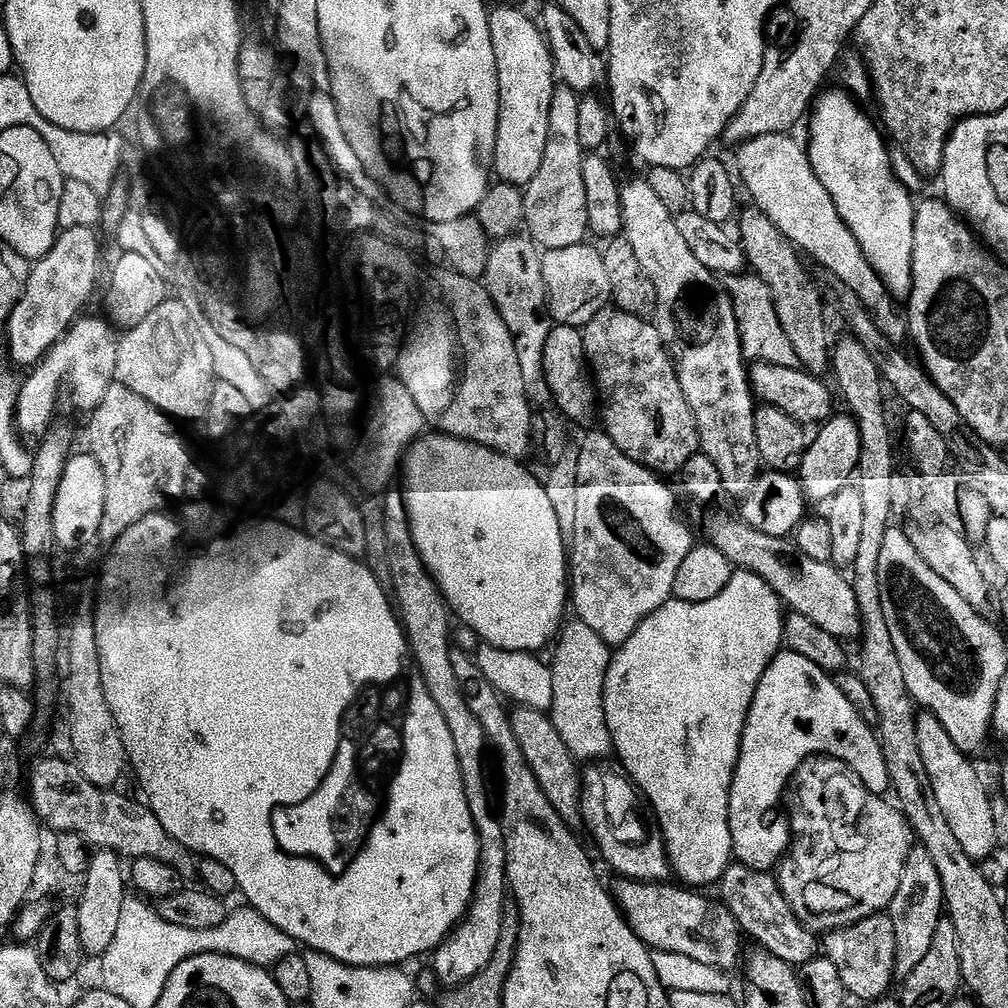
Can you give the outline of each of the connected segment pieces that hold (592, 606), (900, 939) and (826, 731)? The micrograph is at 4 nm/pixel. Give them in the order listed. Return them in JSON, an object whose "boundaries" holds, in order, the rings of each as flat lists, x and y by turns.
{"boundaries":[[[597,430,590,433,581,442,580,448,578,447,576,457,578,458,578,507,574,514,574,530,570,534,570,604,573,609,576,607,575,619,586,622,586,626,590,626,590,630,594,630,594,634,598,634,602,642,606,642,609,646,619,646,631,638,642,621,653,616,663,604,673,599,674,577,678,574,678,566,682,566,686,554,690,554,690,550,694,547,692,528,684,521,683,514,676,509,676,496,672,493,671,486,663,484,660,481,663,479,657,473,626,458,626,454,622,454,622,450,614,446,607,432]],[[919,846,913,847,910,858,906,858,906,870,902,870,902,878,898,882,898,894,894,894,890,915,894,922,896,935,896,980,902,982,926,958,930,950,934,930,938,930,938,922,945,915,944,895,942,894,942,878,938,878,938,870,930,854]],[[781,650,770,662,758,682,754,702,748,711,746,726,740,743,740,757,730,790,730,838,732,855,739,863,759,872,772,872,783,860,788,845,792,843,792,829,776,807,781,807,786,789,793,774,804,760,811,756,833,756,843,767,854,773,876,796,884,796,892,787,890,774,886,770,886,758,882,754,879,735,873,725,862,722,858,710,846,702,846,694,838,690,835,679,823,672,810,658]]]}

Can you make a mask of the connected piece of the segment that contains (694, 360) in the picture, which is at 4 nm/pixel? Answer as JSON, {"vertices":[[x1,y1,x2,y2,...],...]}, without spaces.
{"vertices":[[647,179,624,180,620,184,620,198,624,223,622,236,630,242,630,246,634,246,634,255,638,262,642,262,642,270,656,291,654,323,664,348,676,366,682,394,686,394,686,402,690,402,700,435,700,452,710,458,714,466,718,466,725,493,729,497,742,498,760,475,762,461,758,450,758,434,754,430,758,404,752,394,750,368,746,363,732,300,718,283,717,273,702,266,702,262,690,254,690,246,686,246,686,241,678,231,674,213,666,210,666,205,654,195,654,190,650,190]]}

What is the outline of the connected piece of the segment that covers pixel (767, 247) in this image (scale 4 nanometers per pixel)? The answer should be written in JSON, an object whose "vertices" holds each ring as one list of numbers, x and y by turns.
{"vertices":[[748,206,743,212,744,209,738,216,738,243,744,249,744,258,751,271,773,298,778,321,794,348,794,354,797,355,797,365,813,374,827,373,830,368,830,339,828,340,828,328,824,325,826,305,817,281,808,277,801,253,793,248,790,241,780,233,778,226,774,226,774,222,770,222,770,218,762,214,760,208]]}

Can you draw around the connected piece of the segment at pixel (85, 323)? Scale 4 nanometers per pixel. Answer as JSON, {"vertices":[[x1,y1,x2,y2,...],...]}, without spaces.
{"vertices":[[77,319,44,359,27,373,20,384,20,397,16,399,16,426,25,437,39,438,52,427,56,416,56,403,60,391,68,388,72,404,91,414,106,396,114,376,120,340,115,327,107,319]]}

